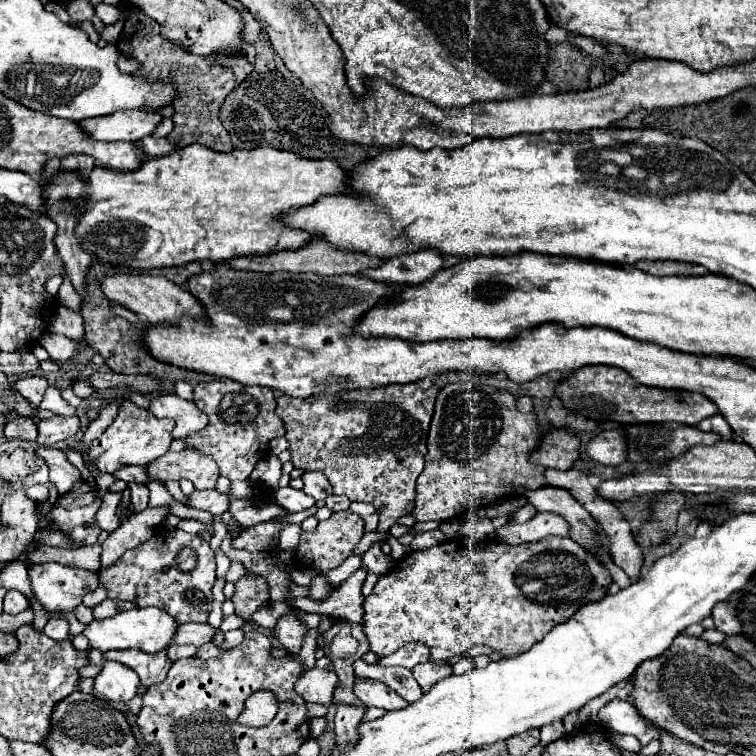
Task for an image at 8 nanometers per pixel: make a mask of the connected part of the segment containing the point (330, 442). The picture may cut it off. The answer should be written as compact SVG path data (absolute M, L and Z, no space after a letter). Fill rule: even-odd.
M387 384L387 386L377 386L377 388L365 388L365 390L341 390L337 394L313 394L311 398L293 398L287 394L281 394L277 398L277 416L283 420L285 424L285 436L289 440L289 452L291 452L291 462L295 468L299 468L301 472L311 472L311 470L319 470L327 476L327 480L331 480L333 484L333 494L343 494L349 500L357 500L357 502L369 502L377 508L379 514L379 532L387 532L399 516L407 514L409 508L413 506L413 490L415 490L415 480L423 470L423 456L425 456L425 434L429 430L429 422L433 416L433 404L435 404L435 396L437 396L439 388L435 384L431 384L429 388L423 388L421 384Z

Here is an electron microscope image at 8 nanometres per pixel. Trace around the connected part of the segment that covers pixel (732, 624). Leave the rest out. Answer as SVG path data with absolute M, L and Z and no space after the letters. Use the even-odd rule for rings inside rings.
M729 602L715 604L711 618L713 618L713 622L715 622L715 628L717 628L719 632L723 632L723 634L739 634L739 632L741 632L741 624L737 622L735 608L733 608Z

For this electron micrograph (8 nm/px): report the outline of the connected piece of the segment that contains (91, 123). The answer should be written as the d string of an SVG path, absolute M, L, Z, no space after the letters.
M121 110L101 118L87 118L77 122L77 126L95 140L127 140L137 142L139 138L151 134L161 122L161 114L145 114L141 110Z

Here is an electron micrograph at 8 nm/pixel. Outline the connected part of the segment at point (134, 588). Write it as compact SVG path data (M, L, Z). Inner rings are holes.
M159 528L147 542L139 544L133 550L127 550L125 556L121 556L113 566L99 572L99 582L105 586L107 596L113 600L129 600L137 608L155 606L159 610L167 610L167 614L171 614L177 624L205 624L211 612L211 588L215 584L215 554L209 548L209 542L205 542L201 536L187 534L179 528Z

